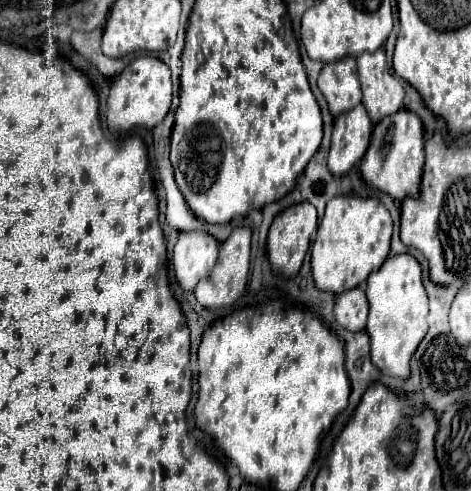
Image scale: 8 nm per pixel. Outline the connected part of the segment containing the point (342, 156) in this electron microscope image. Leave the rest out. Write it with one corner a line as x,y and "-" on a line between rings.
362,103
338,115
334,119
332,145
328,155
330,173
334,175
348,173
366,153
370,133
372,133
372,121
370,117
366,117
366,109

